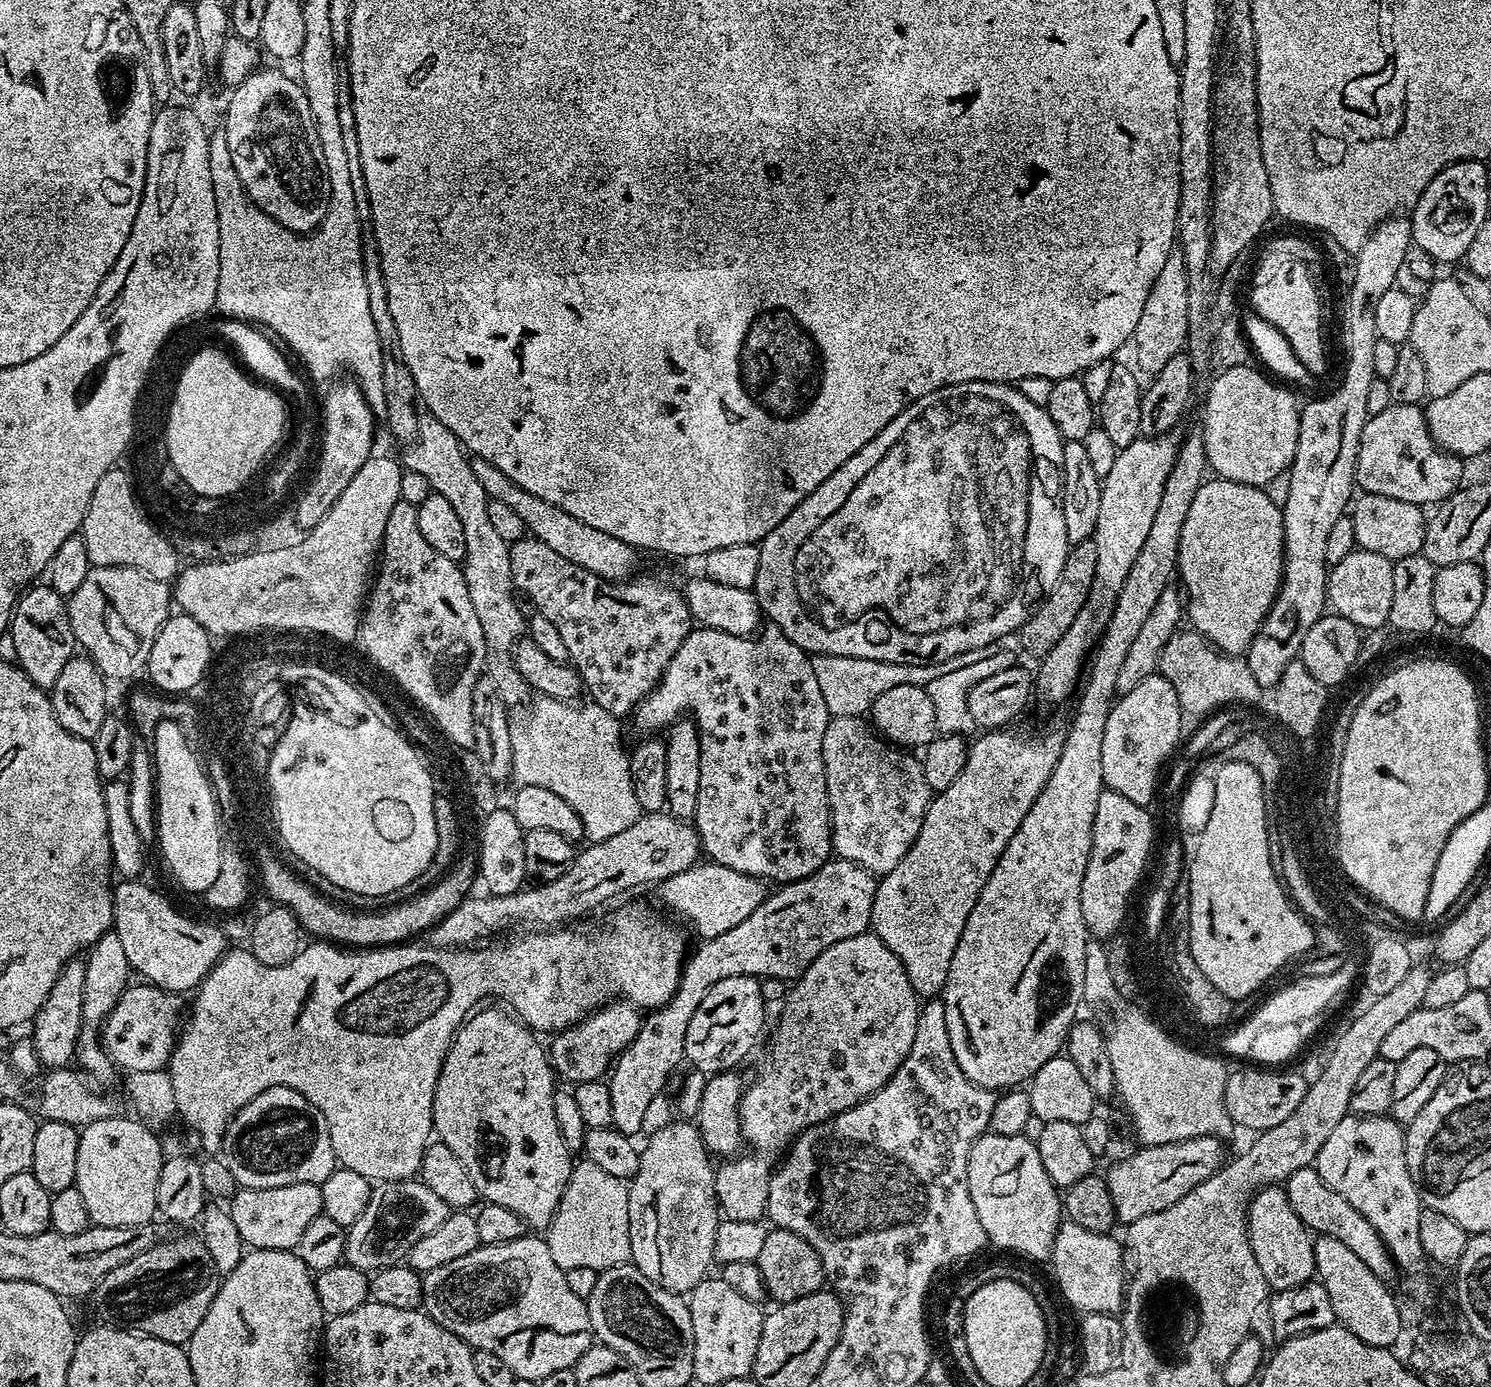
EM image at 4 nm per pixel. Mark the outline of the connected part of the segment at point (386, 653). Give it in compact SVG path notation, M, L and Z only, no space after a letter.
M399 500L394 506L394 510L390 510L390 515L386 518L386 530L384 531L384 543L382 551L378 556L378 568L380 564L380 573L375 573L374 579L370 584L370 591L366 596L366 603L362 609L360 617L360 631L358 639L361 644L368 644L368 649L376 656L380 664L384 668L392 672L397 680L400 680L403 695L409 701L416 700L416 704L421 708L423 715L427 719L433 720L444 725L445 731L452 735L453 739L463 744L471 745L471 738L474 735L474 713L470 710L470 702L474 694L474 686L482 679L482 673L486 668L486 640L482 638L482 626L478 623L478 614L474 614L474 602L470 602L470 590L466 590L466 578L464 577L463 567L457 561L447 560L442 554L438 554L438 550L434 550L434 546L430 546L430 542L426 542L426 538L422 535L422 530L418 527L418 510L416 505Z

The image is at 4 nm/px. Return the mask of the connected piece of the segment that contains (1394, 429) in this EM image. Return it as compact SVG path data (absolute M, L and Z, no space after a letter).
M1392 403L1382 410L1382 414L1369 416L1366 426L1362 426L1356 488L1360 492L1386 494L1386 498L1398 498L1402 502L1436 506L1461 487L1464 464L1461 457L1443 451L1432 439L1420 404Z

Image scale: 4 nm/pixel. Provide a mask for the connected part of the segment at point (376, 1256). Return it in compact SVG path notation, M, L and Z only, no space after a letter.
M418 1178L377 1183L362 1218L358 1218L358 1222L347 1229L344 1260L369 1274L407 1261L414 1242L426 1238L426 1234L434 1234L434 1230L438 1230L438 1226L446 1222L449 1214L448 1204L442 1202L442 1198L433 1194L430 1186L426 1186Z

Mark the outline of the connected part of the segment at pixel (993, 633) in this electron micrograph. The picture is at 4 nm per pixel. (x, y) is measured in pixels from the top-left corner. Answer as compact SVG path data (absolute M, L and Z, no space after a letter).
M977 380L947 384L922 398L918 398L914 403L907 404L898 414L898 418L894 418L894 422L890 422L890 426L886 426L886 430L882 430L882 434L870 438L870 442L866 442L866 446L862 446L862 450L858 450L858 454L854 454L854 458L842 462L842 466L838 466L838 470L834 470L834 474L830 474L830 478L826 478L826 482L822 482L822 486L818 486L812 491L783 522L774 526L774 530L770 530L770 534L759 541L760 557L758 558L758 574L756 575L754 591L756 600L760 603L761 613L767 619L769 616L772 619L769 621L775 627L780 628L782 634L786 634L786 638L790 638L790 642L794 642L809 654L866 658L867 660L890 662L891 664L941 664L963 652L978 652L987 649L987 644L992 644L995 640L1010 635L1011 632L1013 635L1027 622L1028 615L1047 596L1054 586L1054 582L1058 582L1058 574L1062 574L1062 562L1066 562L1068 557L1070 545L1066 538L1066 518L1062 518L1062 494L1064 493L1062 454L1064 453L1064 442L1064 439L1058 434L1058 426L1054 426L1054 422L1050 418L1048 409L1042 406L1034 406L1034 402L1027 400L1012 384L978 382Z

